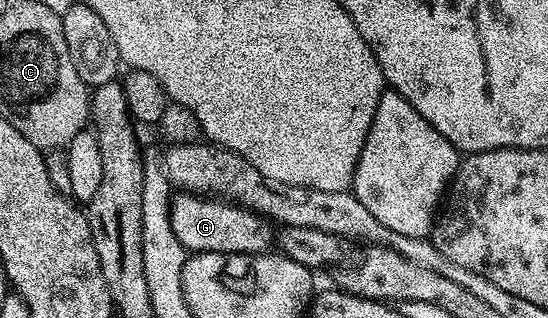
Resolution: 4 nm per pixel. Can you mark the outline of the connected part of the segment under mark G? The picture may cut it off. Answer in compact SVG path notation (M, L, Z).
M178 191L176 195L177 197L172 197L169 200L171 230L175 230L175 238L179 238L179 242L185 248L186 253L222 252L223 254L231 254L232 252L251 252L265 254L270 251L275 240L275 232L274 229L269 229L271 224L266 217L258 216L251 209L242 208L241 205L228 200L219 200L208 196L194 196L192 192L183 191Z

